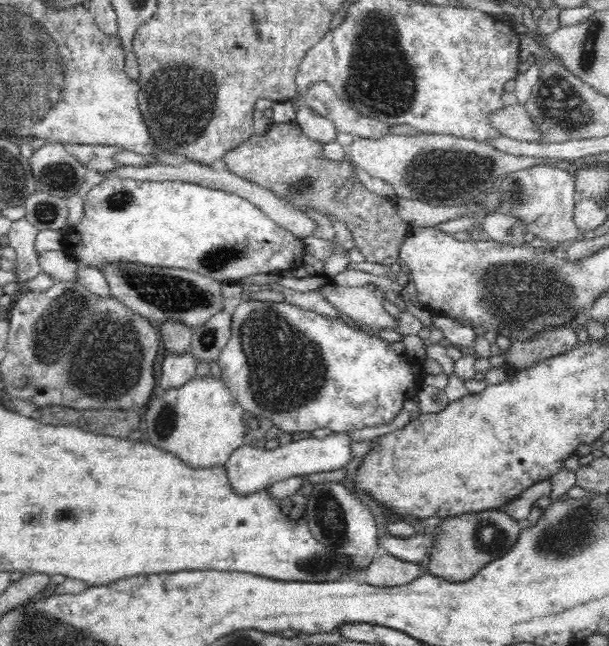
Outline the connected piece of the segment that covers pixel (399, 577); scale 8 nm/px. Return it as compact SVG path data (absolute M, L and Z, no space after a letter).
M381 552L365 568L364 582L377 587L402 586L416 580L424 572L424 564L406 562Z

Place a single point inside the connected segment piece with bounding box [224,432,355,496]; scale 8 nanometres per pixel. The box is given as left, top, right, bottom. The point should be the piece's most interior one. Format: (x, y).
(249, 469)

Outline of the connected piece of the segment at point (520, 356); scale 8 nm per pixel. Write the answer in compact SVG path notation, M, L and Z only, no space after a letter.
M565 325L547 329L532 340L511 341L509 350L505 352L505 358L510 366L526 370L542 360L548 360L562 352L572 351L578 344L575 328Z

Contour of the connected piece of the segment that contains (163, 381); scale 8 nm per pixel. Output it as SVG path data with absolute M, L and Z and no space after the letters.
M191 352L184 354L170 354L164 356L162 373L157 379L159 389L166 392L170 388L184 386L190 378L197 374L197 361Z

